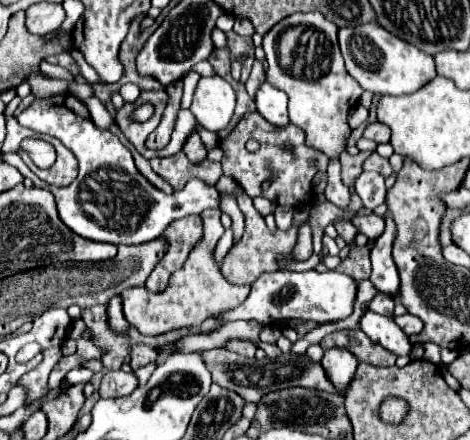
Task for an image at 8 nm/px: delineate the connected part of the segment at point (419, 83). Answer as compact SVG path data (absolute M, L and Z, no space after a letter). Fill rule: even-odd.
M375 22L359 24L353 28L339 28L339 46L345 58L347 72L359 82L363 90L369 90L373 94L411 94L417 92L417 88L423 88L423 84L427 84L427 80L435 78L437 74L435 62L429 54L393 36Z

